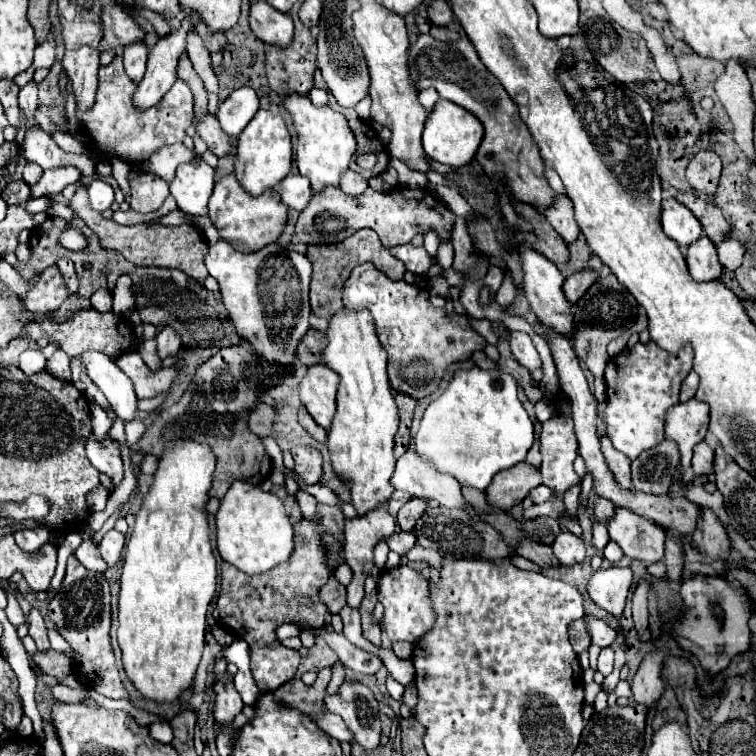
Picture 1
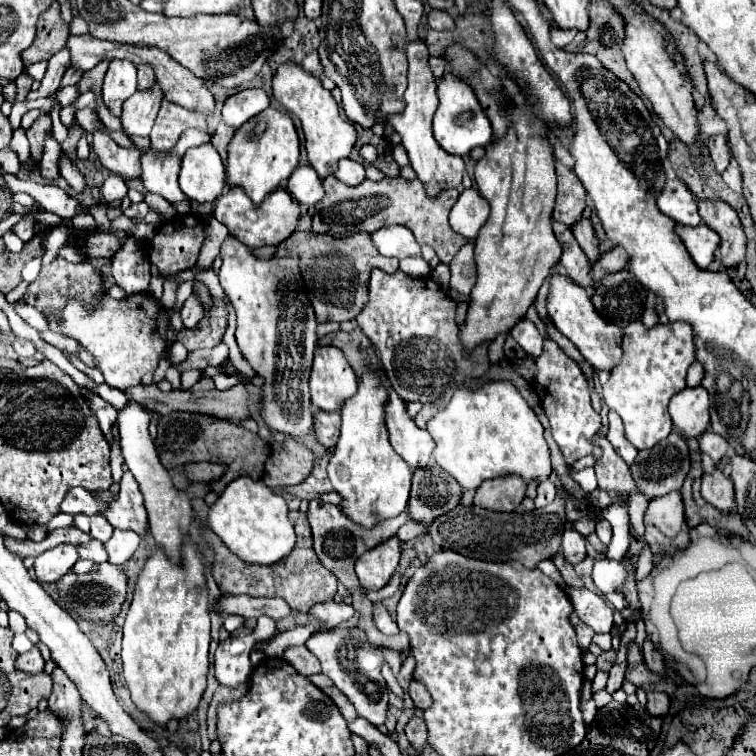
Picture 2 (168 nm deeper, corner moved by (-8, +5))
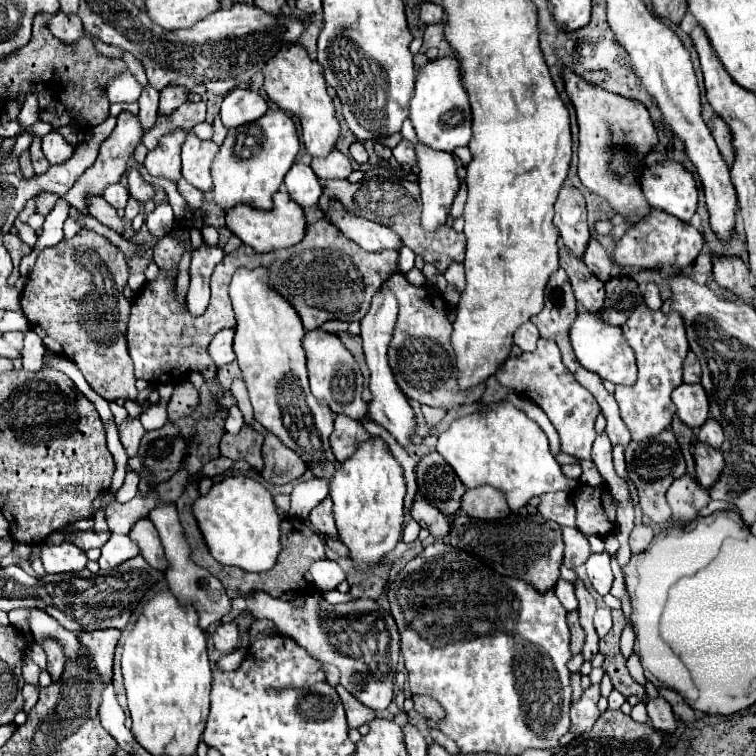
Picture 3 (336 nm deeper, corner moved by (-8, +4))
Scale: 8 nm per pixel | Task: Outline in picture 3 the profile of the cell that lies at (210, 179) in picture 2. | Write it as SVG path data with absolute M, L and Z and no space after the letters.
M194 134L186 136L182 146L182 176L202 192L212 190L210 164L218 154L218 146L212 140L200 140Z

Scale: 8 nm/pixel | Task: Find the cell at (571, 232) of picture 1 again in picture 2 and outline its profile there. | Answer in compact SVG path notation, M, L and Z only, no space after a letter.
M582 217L574 227L572 227L572 233L576 237L576 241L580 243L582 251L586 253L586 257L590 261L596 261L600 257L600 251L598 251L598 241L594 237L594 229L590 225L590 219Z

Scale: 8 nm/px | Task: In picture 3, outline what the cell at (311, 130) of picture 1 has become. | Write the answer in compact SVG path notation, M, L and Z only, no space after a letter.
M286 44L274 60L266 62L264 68L264 90L268 98L282 110L292 112L300 118L302 124L302 140L310 156L326 156L332 148L336 148L336 140L340 134L340 124L334 114L334 102L326 94L326 82L322 74L322 64L312 60L304 46Z

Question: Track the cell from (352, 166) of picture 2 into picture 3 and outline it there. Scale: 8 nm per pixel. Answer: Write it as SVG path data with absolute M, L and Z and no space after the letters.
M334 148L330 156L326 158L312 158L312 170L320 180L332 180L332 178L346 178L352 172L350 160Z

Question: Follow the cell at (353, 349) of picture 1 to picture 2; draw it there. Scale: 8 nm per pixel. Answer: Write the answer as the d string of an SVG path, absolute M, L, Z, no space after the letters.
M360 345L360 355L364 361L364 373L360 375L356 395L346 399L346 403L342 405L342 429L340 439L334 447L334 455L328 463L328 479L334 485L334 491L344 499L342 511L350 519L354 519L354 523L368 529L376 523L372 515L378 515L378 519L390 519L406 511L412 469L388 441L388 389L382 385L382 371L370 365L368 345Z

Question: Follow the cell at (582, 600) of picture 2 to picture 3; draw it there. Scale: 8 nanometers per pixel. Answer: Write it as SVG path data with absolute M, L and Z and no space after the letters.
M600 606L600 608L596 610L596 614L594 614L594 628L596 628L596 632L598 632L600 638L604 638L604 636L610 632L610 628L612 628L610 608Z

